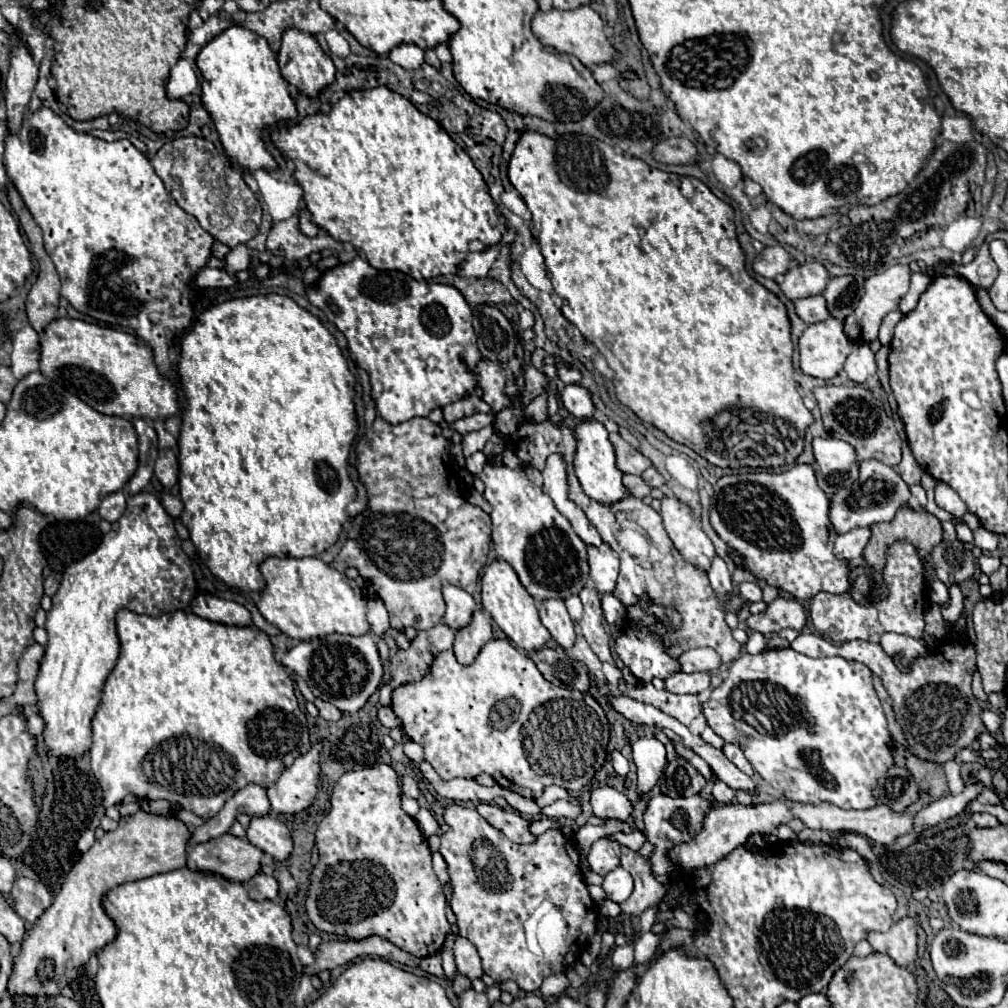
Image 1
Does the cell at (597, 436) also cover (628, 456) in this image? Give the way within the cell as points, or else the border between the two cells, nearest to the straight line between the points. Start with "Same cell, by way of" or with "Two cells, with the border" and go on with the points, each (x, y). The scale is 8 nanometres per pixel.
Two cells, with the border (610, 434), (609, 439), (611, 440), (611, 443), (613, 443), (615, 448), (617, 467), (619, 467), (619, 469), (624, 474)

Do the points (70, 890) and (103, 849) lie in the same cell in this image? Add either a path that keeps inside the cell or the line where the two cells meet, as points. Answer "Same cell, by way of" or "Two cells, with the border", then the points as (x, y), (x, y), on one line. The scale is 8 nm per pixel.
Same cell, by way of (84, 869)

